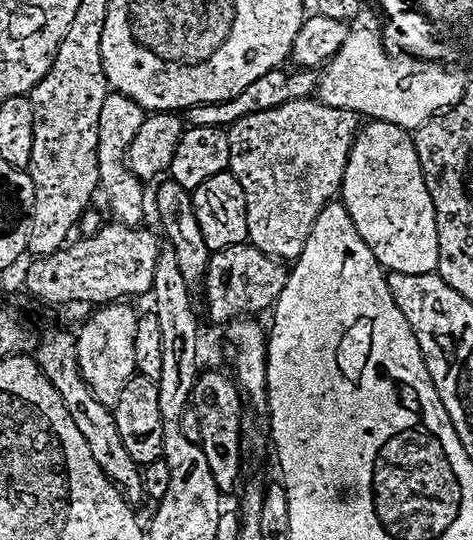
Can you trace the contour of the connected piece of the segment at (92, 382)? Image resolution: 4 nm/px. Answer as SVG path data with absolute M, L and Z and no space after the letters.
M117 301L97 306L93 310L96 312L81 325L80 331L75 332L80 372L86 385L96 394L100 403L115 404L116 395L122 393L122 385L126 385L126 381L137 374L136 362L134 361L134 329L136 328L138 311L135 311L130 304L131 302L128 301Z

